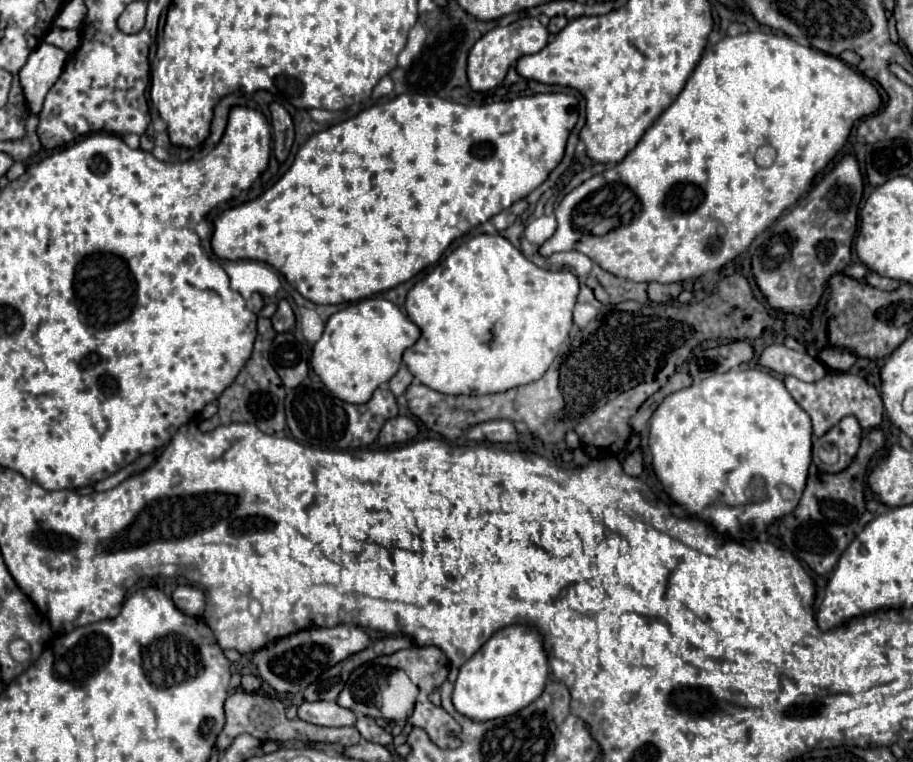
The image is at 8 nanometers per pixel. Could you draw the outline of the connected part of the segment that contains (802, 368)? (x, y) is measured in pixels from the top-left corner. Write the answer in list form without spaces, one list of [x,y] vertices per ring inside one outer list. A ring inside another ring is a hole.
[[[770,345],[760,355],[760,365],[780,373],[780,375],[792,375],[800,381],[814,383],[820,381],[826,375],[826,367],[814,359],[808,353],[798,353],[794,349],[788,349],[784,345]]]

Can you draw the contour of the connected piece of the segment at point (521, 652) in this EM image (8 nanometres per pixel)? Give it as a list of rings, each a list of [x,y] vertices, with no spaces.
[[[508,625],[496,631],[462,667],[454,683],[454,707],[474,721],[512,715],[540,697],[548,679],[548,655],[536,627]]]

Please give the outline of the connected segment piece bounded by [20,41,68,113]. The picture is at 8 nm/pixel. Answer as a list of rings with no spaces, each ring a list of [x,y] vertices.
[[[40,41],[40,45],[30,53],[26,65],[20,69],[20,85],[32,113],[40,113],[44,97],[58,81],[66,59],[68,53],[64,49],[46,41]]]

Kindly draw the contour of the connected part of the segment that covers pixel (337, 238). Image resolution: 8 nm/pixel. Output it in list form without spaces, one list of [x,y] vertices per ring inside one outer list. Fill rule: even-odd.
[[[540,93],[532,97],[516,97],[512,101],[498,101],[498,103],[483,103],[480,105],[463,105],[452,103],[446,99],[440,99],[436,95],[412,95],[402,94],[388,103],[372,105],[364,111],[360,111],[356,117],[342,121],[338,125],[332,125],[316,135],[312,135],[296,153],[296,159],[288,173],[272,185],[264,195],[258,199],[232,207],[224,211],[216,223],[214,223],[214,235],[212,235],[212,251],[220,259],[228,261],[240,261],[240,259],[254,259],[264,261],[278,269],[286,281],[308,301],[312,303],[324,303],[324,305],[340,305],[350,301],[360,301],[366,297],[372,297],[376,293],[388,291],[400,283],[406,283],[426,267],[434,265],[442,253],[450,247],[452,241],[466,235],[472,227],[486,223],[490,217],[500,213],[500,209],[508,209],[512,203],[524,199],[528,193],[532,193],[538,185],[546,181],[550,171],[562,161],[564,147],[568,141],[568,135],[572,133],[574,125],[578,121],[578,101],[574,95],[566,93]]]

